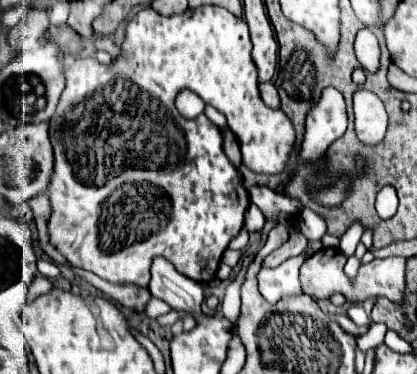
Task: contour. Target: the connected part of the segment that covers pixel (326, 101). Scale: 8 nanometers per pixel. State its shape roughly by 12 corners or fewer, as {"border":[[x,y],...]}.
{"border":[[327,87],[309,111],[301,159],[313,161],[347,129],[343,95]]}

